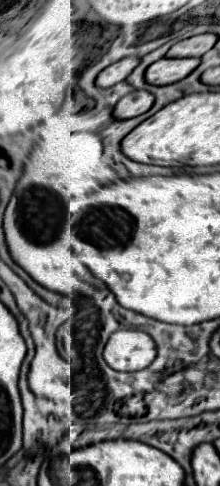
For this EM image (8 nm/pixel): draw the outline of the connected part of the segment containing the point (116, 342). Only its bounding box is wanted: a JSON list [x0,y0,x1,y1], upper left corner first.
[104,329,156,371]

